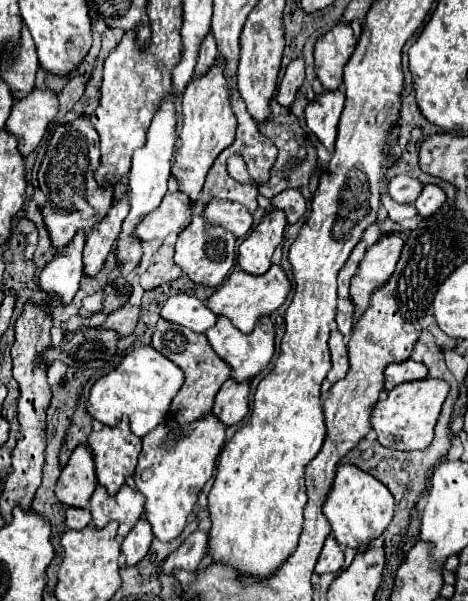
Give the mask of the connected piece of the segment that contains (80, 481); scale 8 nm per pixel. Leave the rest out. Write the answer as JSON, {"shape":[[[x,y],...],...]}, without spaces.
{"shape":[[[80,444],[56,484],[56,498],[66,506],[88,508],[88,500],[98,486],[94,454],[88,444]]]}

